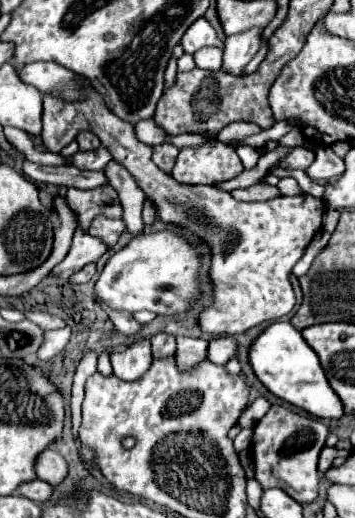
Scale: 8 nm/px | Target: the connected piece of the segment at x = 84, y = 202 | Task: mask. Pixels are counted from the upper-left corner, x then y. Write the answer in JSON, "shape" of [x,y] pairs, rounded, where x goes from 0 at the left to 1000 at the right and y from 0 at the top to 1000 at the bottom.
{"shape":[[[310,357],[279,359],[273,367],[189,367],[189,394],[217,413],[228,444],[251,444],[262,417],[296,413],[301,421],[341,421],[346,402],[327,367]]]}

